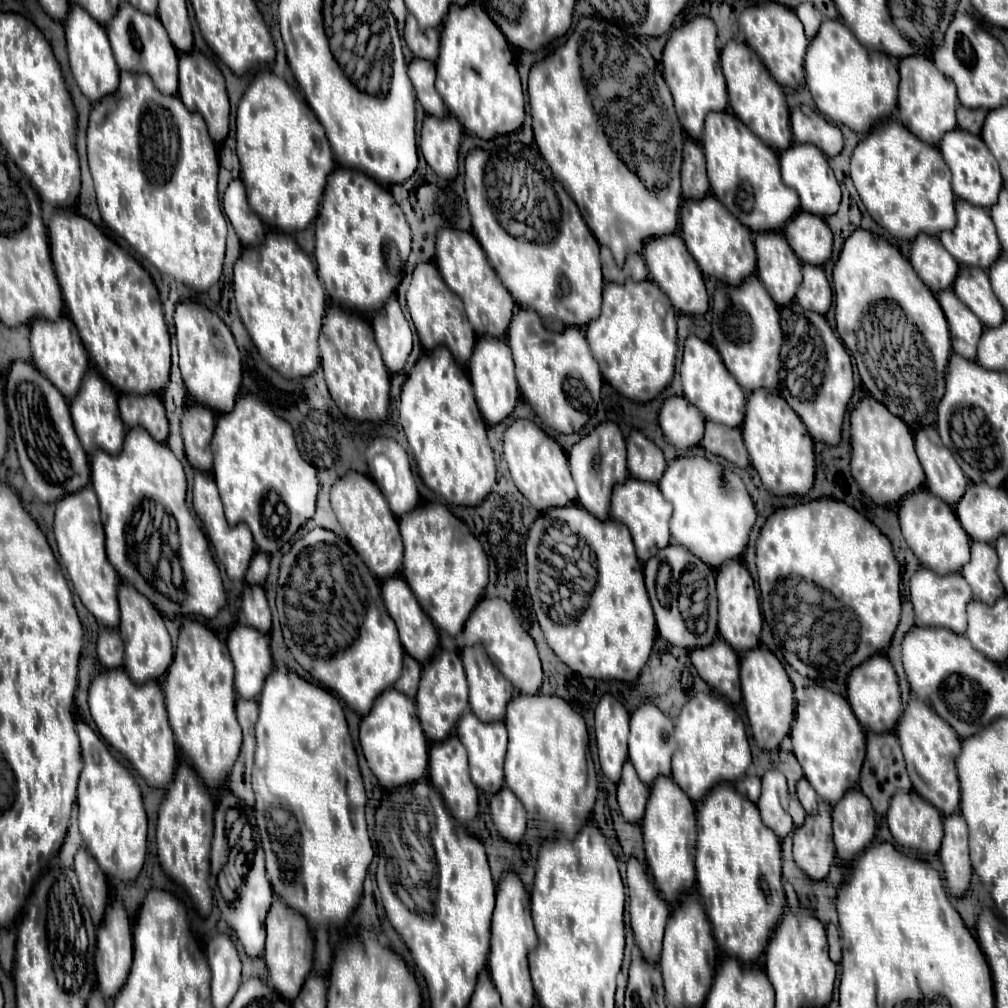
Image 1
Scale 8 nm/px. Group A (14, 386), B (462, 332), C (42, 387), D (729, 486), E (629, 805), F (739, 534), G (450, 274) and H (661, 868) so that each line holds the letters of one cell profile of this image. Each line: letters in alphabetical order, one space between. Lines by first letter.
A C
B
D F
E
G
H

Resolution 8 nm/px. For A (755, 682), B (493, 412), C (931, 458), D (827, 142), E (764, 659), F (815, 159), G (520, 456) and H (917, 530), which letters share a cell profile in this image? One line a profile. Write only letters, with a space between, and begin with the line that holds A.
A E
B
C
D
F
G
H

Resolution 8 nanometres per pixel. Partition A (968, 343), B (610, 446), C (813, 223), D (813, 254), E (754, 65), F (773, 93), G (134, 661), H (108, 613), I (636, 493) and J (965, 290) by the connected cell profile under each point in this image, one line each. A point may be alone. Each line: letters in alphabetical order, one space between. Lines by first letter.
A
B
C D
E F
G
H
I
J

